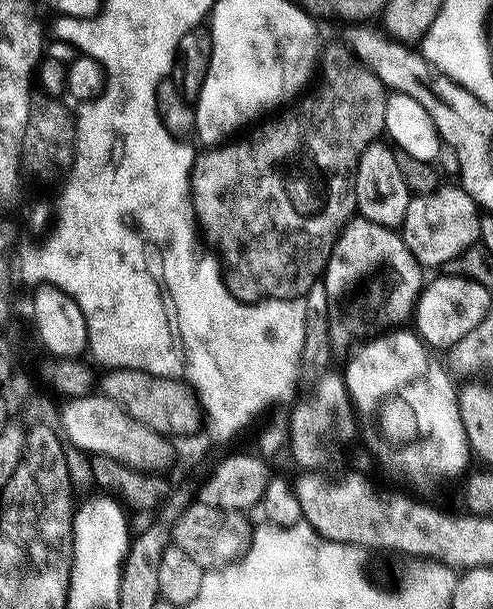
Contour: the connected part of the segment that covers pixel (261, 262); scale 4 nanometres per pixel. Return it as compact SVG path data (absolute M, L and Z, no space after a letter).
M334 41L327 49L325 46L321 50L320 68L316 73L316 84L305 96L295 100L289 107L267 116L261 123L255 124L249 132L242 135L247 135L247 137L239 136L237 139L227 140L217 147L203 148L195 156L194 166L190 169L190 190L188 192L192 206L192 216L201 236L203 233L206 236L207 243L218 252L218 261L222 264L220 276L226 283L226 290L238 301L257 303L259 301L302 299L305 298L306 292L325 274L326 264L330 258L330 253L334 249L334 244L338 242L338 236L342 234L342 228L350 222L351 217L355 216L358 208L356 203L356 171L360 163L360 155L364 155L364 151L369 145L383 136L386 128L387 96L387 86L382 85L380 79L377 78L367 63L357 56L351 46L346 43L341 45L340 42Z

